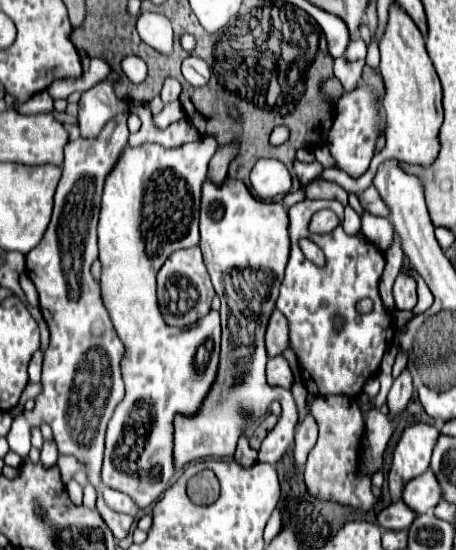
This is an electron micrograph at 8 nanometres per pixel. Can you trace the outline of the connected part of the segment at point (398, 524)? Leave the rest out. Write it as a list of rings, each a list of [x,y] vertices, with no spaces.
[[[402,500],[390,504],[378,514],[378,526],[384,530],[406,530],[416,520],[416,512],[410,510]]]

